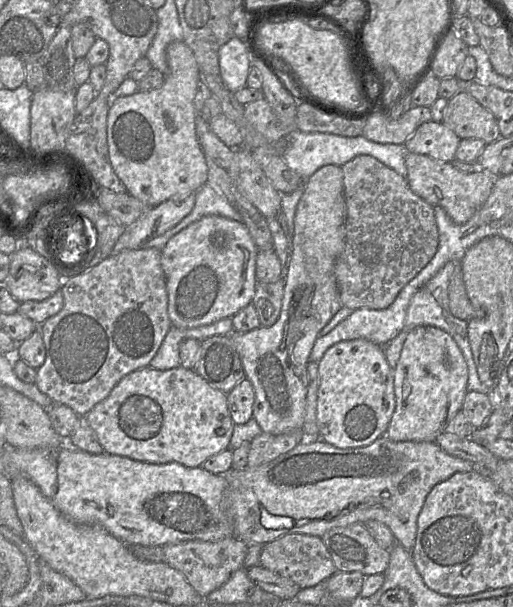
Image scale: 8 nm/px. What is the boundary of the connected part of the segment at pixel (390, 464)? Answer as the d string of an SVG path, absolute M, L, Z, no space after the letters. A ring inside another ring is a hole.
M382 435L372 444L356 448L337 448L322 440L311 443L300 443L294 449L279 456L278 458L258 467L246 467L241 470L231 469L226 475L227 486L222 499L222 512L228 517L233 528L233 537L244 541L246 544L267 544L280 537L289 534L306 534L322 537L327 531L336 527L345 527L354 523L365 523L369 520L376 520L384 523L394 534L397 543L404 549L411 551L415 545L417 520L422 509L425 498L431 489L441 481L446 480L456 472L469 472L474 469L474 464L461 458L452 456L445 452L435 441L404 441L394 442ZM265 514L290 517L293 520L291 528L266 529L261 524L261 517Z

